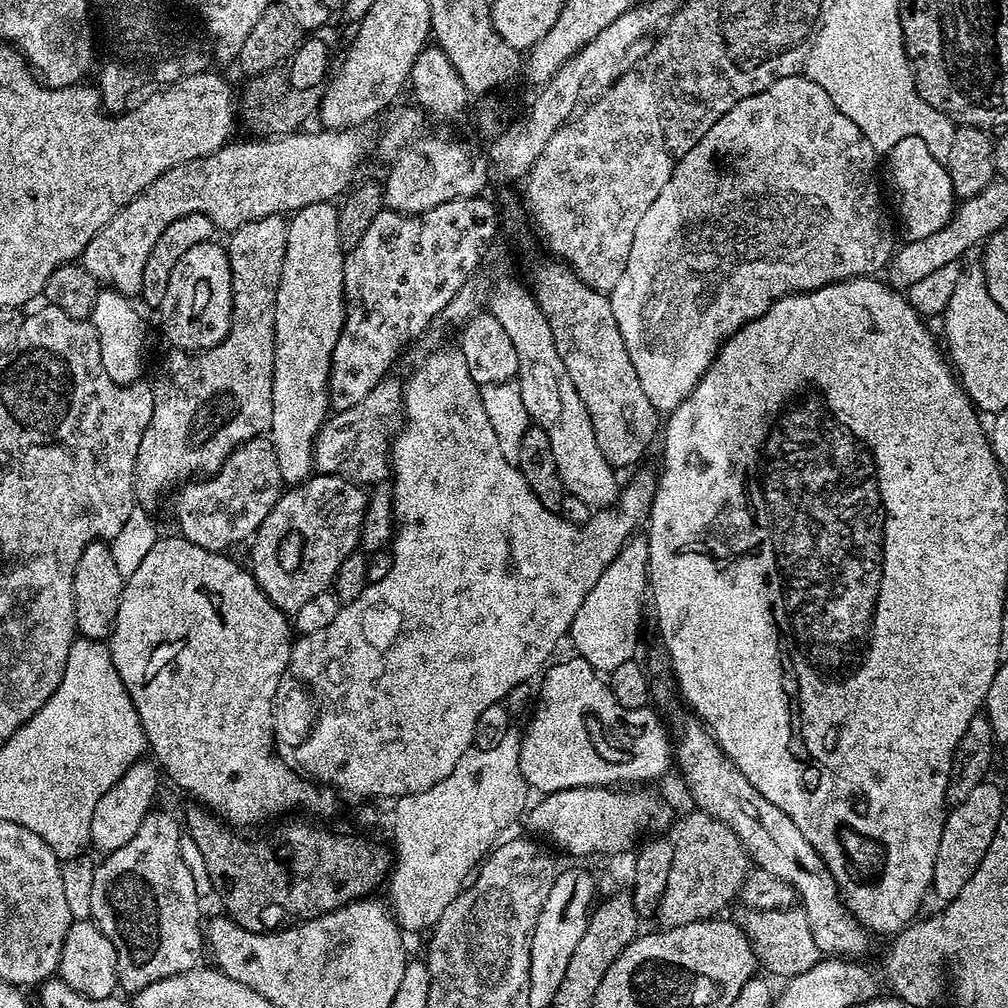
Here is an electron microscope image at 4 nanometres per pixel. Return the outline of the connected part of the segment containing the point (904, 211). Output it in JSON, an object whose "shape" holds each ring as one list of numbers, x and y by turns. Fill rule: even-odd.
{"shape":[[911,136,910,138,902,138,902,142,898,142,894,145,894,147,887,152,886,160,888,160,888,180,892,183,892,192,896,195,896,212,895,215,898,217,900,215,900,220,904,223,904,228,909,233,907,234,913,240,921,240,922,238,926,238,930,234,934,234,938,230,942,230,944,227,949,224,952,220,952,213,954,211,954,195,951,186,951,178,948,173,948,169,945,168,945,165,941,163,941,161,936,160,934,158,934,154,930,154,930,150,926,146,926,142,922,142,922,138,918,138,917,136]]}

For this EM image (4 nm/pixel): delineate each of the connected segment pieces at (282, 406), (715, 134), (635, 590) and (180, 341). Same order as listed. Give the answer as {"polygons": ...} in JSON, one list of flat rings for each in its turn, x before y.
{"polygons":[[[335,203,311,204,305,208,299,208,291,213,288,220,288,233,286,234,286,258,282,262,282,278,278,282,278,294,276,295,276,309,274,310,274,382,272,383,272,426,270,439,274,446,274,454,278,454,278,470,282,470,282,478,285,485,295,486,303,484,314,472,314,449,316,447,316,435,330,415,328,402,328,375,332,365,334,346,340,337,340,331,344,325,344,258,346,249,340,245,338,238,338,208]],[[797,74,774,82,768,89,759,92,756,96,742,98,742,102,738,102,733,108,726,110,726,114,722,114,722,118,718,118,718,122,714,122,714,126,710,126,710,130,706,130,706,134,700,139,698,146,694,146,694,150,690,150,681,160,676,161,676,169,674,174,670,174,670,182,666,182,666,186,662,186,662,194,658,194,658,198,654,198,654,202,650,202,650,210,646,210,646,214,642,214,642,222,638,222,638,230,634,230,634,246,630,246,630,258,626,258,626,270,622,270,622,278,618,278,618,286,614,286,614,290,610,294,614,322,618,322,622,342,626,342,626,354,630,354,630,362,634,362,634,374,638,374,638,382,642,382,642,394,646,394,646,398,650,398,650,402,656,407,657,412,661,414,673,412,696,389,702,377,708,373,708,368,715,362,725,340,733,336,740,328,748,325,751,320,757,320,762,314,766,314,766,310,770,310,770,306,775,300,780,300,783,296,790,296,794,292,813,292,827,284,837,284,839,280,852,280,856,276,870,276,879,273,879,268,880,271,887,269,894,255,893,217,890,212,890,217,888,217,888,212,884,209,884,200,880,197,880,184,876,181,876,160,878,160,878,154,872,149,870,142,862,134,862,130,858,130,858,126,854,126,854,122,850,122,850,118,846,118,846,114,842,114,842,110,838,110,838,106,834,106,834,102,830,102,830,94,826,94,826,90,822,90,822,86,818,86,818,82,809,80,803,74]],[[644,534,633,535,631,540,626,541,622,546,622,550,614,558,614,562,610,562,610,566,606,566,606,570,602,570,602,578,598,578,598,582,594,582,594,586,590,590,590,594,586,594,586,598,582,598,582,606,578,606,578,614,574,614,574,622,570,629,570,641,576,647,575,655,584,659,600,674,610,674,614,670,618,670,618,666,622,666,622,662,633,659,637,655,636,643,640,640,640,619,644,616,644,604,646,608,646,597,650,592,650,581,648,578,648,538]],[[216,242,190,246,174,274,170,274,170,287,158,309,164,336,176,350,203,350,218,346,226,338,232,325,232,275,228,253]]]}

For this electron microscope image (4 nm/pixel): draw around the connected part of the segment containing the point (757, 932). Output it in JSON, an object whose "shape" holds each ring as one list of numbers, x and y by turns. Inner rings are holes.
{"shape":[[791,906,764,911,748,910,744,914,744,917,739,917,738,923,747,934,749,942,752,943,757,961,763,967,765,964,773,972,771,973,773,977,797,976,802,970,810,970,810,966,814,966,822,959,822,954,818,950,818,942,814,942,814,934,810,934,810,922,803,908]]}

